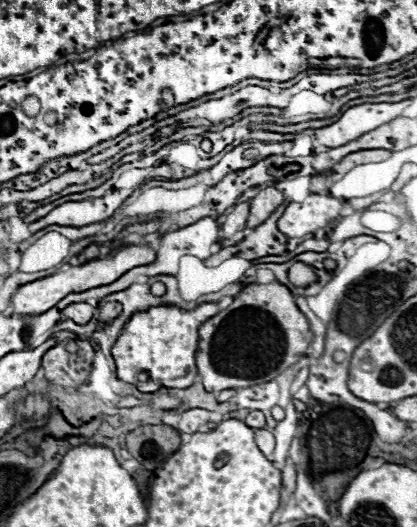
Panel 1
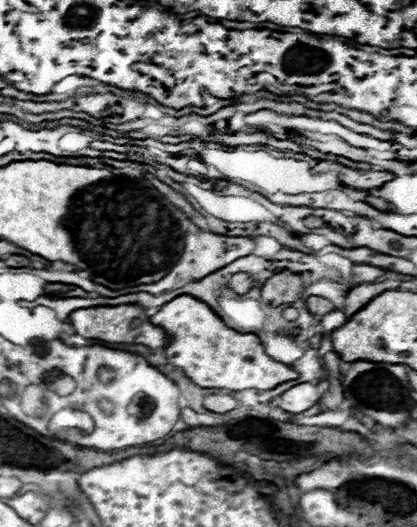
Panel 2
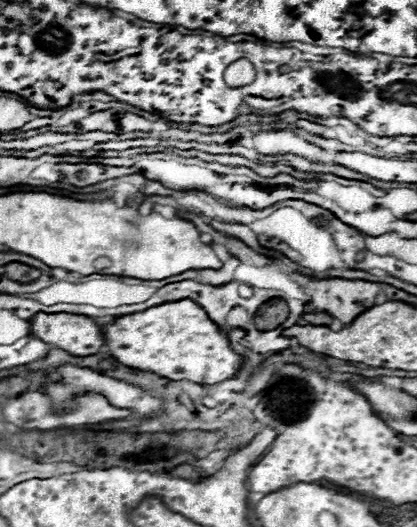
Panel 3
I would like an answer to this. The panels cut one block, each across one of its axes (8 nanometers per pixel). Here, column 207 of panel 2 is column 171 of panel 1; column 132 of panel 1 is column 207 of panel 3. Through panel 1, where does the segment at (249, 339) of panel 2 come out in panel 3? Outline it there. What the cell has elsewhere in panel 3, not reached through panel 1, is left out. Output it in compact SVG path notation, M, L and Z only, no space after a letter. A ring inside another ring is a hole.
M192 300L168 302L144 312L120 316L114 324L104 326L104 336L106 346L120 364L136 370L150 370L170 380L190 380L212 386L238 376L244 362L244 356L232 350L220 326Z

